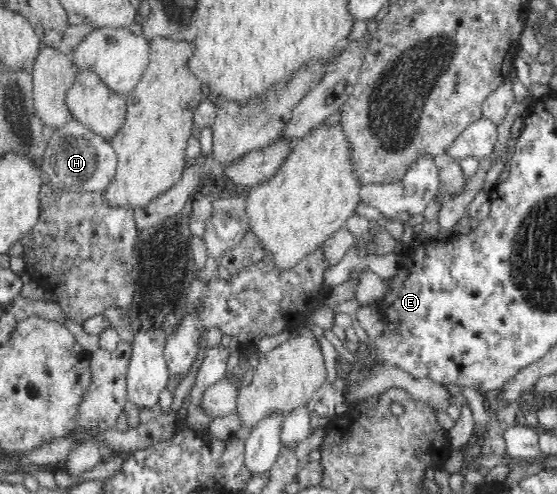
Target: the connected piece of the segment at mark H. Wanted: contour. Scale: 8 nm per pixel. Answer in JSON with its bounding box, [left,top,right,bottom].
[42,119,118,191]

